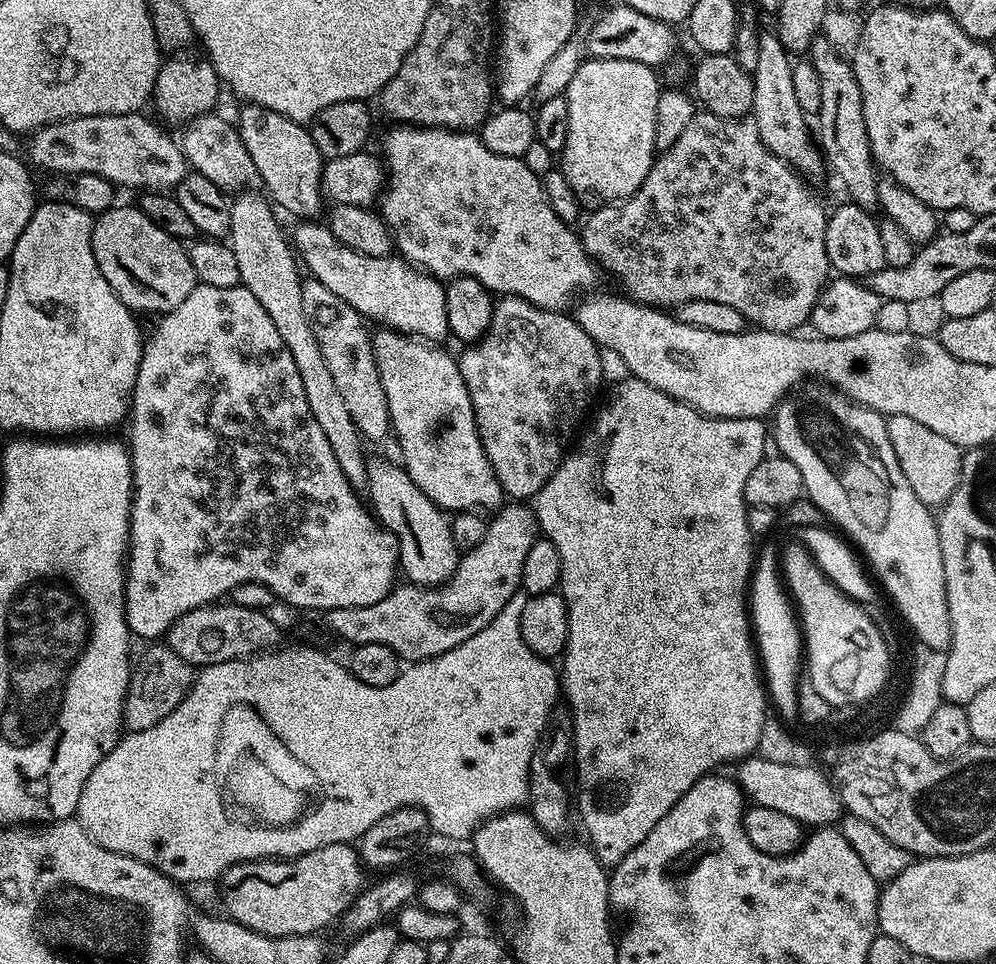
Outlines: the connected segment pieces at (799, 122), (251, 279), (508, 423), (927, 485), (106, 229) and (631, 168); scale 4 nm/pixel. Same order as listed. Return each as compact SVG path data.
M761 31L758 42L758 66L751 72L754 98L750 118L758 126L762 142L775 156L785 160L801 176L813 178L812 176L820 176L826 172L826 161L810 131L809 117L805 116L794 99L792 65L790 53L782 46L775 31Z
M245 190L231 201L228 245L237 259L241 285L262 304L278 329L282 342L286 342L286 350L290 350L290 358L294 358L294 366L298 366L298 378L302 378L302 390L306 390L306 402L310 402L314 422L318 422L322 434L326 434L326 442L330 442L330 450L334 450L334 458L338 466L342 466L346 482L350 482L356 493L363 493L368 486L369 459L364 456L365 443L350 418L350 410L346 410L346 401L338 386L334 386L326 358L322 358L322 350L318 347L318 338L314 338L314 330L310 330L302 303L303 279L298 274L300 268L291 243L280 228L269 199L263 193L255 192Z
M500 296L492 306L492 321L488 327L488 333L476 343L467 345L463 349L464 353L459 353L458 363L462 382L466 382L466 390L470 394L470 402L474 406L474 418L478 426L480 441L486 450L486 458L502 486L505 497L516 502L531 501L542 490L542 486L546 486L546 482L550 482L554 470L558 470L558 466L564 461L565 455L573 443L572 431L579 426L580 419L583 418L584 411L588 408L588 403L596 396L596 391L602 388L600 349L600 345L592 341L590 334L586 334L586 330L582 330L582 326L578 326L578 322L571 315L539 308L517 296Z
M905 416L887 417L890 446L894 446L894 454L898 458L898 466L902 466L902 474L906 474L906 482L910 482L910 490L918 494L922 503L929 506L943 506L950 498L954 486L960 481L960 457L962 449L950 438L942 438L942 434L934 434L930 426L922 426L922 422L914 422L914 418Z
M113 206L108 211L97 215L92 226L92 249L94 262L98 270L102 270L102 278L110 282L110 290L114 290L117 298L132 309L133 313L173 312L175 308L182 306L182 302L186 302L186 298L197 286L194 266L190 266L188 248L181 241L166 234L166 230L158 230L158 226L154 226L154 222L150 222L150 218L146 218L146 214L142 214L139 207Z
M588 58L578 66L578 74L570 78L570 86L566 93L570 106L570 130L566 134L566 146L562 153L562 171L581 205L614 204L634 195L638 186L642 186L646 174L652 169L653 159L657 155L654 117L662 91L662 83L660 84L656 75L657 69L649 68L642 62Z

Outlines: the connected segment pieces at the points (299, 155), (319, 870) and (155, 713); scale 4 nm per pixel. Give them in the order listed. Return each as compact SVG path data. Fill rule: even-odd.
M245 103L241 108L244 109L238 119L240 137L250 158L254 158L259 183L264 183L263 191L295 218L319 217L319 212L323 213L326 205L320 186L326 161L318 146L314 146L311 131L301 121L291 120L257 104Z
M335 844L322 846L322 850L310 850L310 854L293 860L241 860L222 873L218 887L223 911L242 926L267 936L310 936L343 917L352 901L364 891L364 875L366 869L359 851L352 844Z
M152 644L147 648L133 667L127 698L124 700L124 728L131 732L148 730L166 718L188 695L195 680L193 665L180 658L166 644Z

